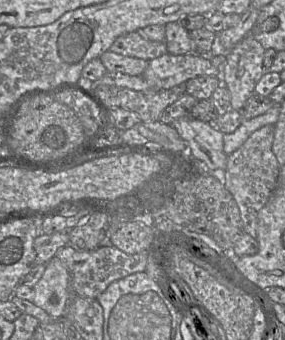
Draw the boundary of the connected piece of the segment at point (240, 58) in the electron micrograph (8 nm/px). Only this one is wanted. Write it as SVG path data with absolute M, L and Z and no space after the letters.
M251 35L238 42L226 56L222 83L231 94L231 108L241 111L265 73L265 49Z

